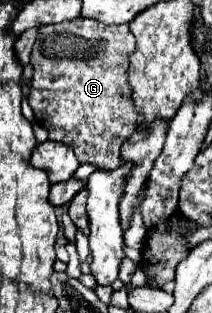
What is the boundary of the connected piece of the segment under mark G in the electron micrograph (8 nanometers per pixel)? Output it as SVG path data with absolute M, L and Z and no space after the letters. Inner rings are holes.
M79 16L79 18L69 20L69 22L59 22L59 24L51 24L51 26L41 26L41 34L39 34L37 42L35 42L35 52L31 54L31 64L33 64L35 72L33 72L33 84L31 84L29 104L31 104L33 112L35 112L37 122L49 132L49 140L57 140L57 142L63 142L63 144L71 146L73 152L75 152L75 156L79 158L79 164L93 164L97 170L115 170L117 166L123 164L121 146L123 146L125 140L143 124L143 114L137 112L135 102L133 102L133 98L131 98L133 90L131 90L131 86L129 86L129 56L133 54L133 50L135 50L135 38L133 38L133 34L131 34L131 30L129 30L129 24L107 26L107 24L99 22L99 20L89 20L89 18L81 18L81 16ZM107 44L111 46L113 52L117 52L119 60L113 60L113 62L109 62L109 60L103 62L103 60L101 60L103 52L101 52L99 48L105 48Z

